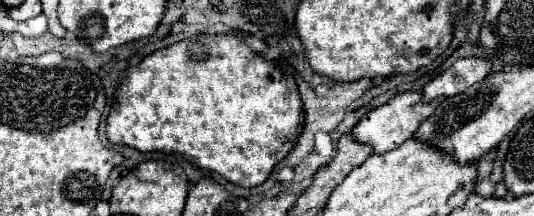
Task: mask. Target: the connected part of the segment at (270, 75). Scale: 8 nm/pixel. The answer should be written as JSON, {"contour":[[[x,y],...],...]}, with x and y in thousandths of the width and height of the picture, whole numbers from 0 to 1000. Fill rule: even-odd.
{"contour":[[[365,162],[358,181],[335,190],[328,208],[305,218],[305,227],[283,245],[257,310],[242,310],[234,338],[238,338],[234,384],[223,403],[223,505],[219,505],[219,523],[204,523],[204,542],[200,542],[204,653],[219,662],[219,671],[242,671],[268,708],[300,699],[346,718],[361,764],[376,773],[376,782],[403,792],[403,801],[418,810],[429,847],[440,847],[448,866],[481,866],[481,856],[496,847],[496,829],[507,810],[515,764],[526,755],[549,699],[560,588],[567,579],[567,486],[564,486],[560,412],[556,412],[556,384],[549,375],[549,356],[534,347],[530,319],[515,282],[496,282],[485,245],[470,236],[470,218],[444,162]]]}

